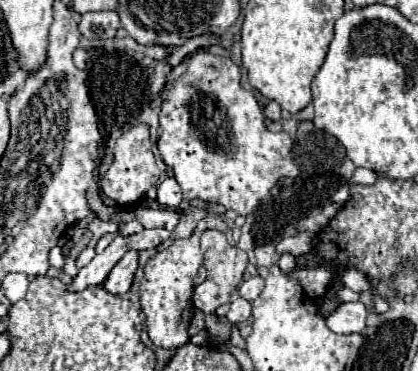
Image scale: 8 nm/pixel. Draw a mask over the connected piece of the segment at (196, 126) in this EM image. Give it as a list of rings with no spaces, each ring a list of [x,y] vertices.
[[[209,52],[191,54],[187,62],[173,68],[171,74],[167,76],[167,86],[161,94],[163,106],[159,114],[157,148],[161,152],[163,162],[173,168],[175,178],[183,178],[183,182],[179,182],[183,188],[183,202],[178,207],[178,211],[137,207],[135,217],[144,228],[161,226],[161,228],[173,230],[177,222],[181,220],[181,216],[184,216],[193,198],[223,204],[225,208],[247,216],[255,210],[259,200],[263,200],[281,178],[297,178],[299,168],[295,166],[291,158],[293,140],[289,138],[287,132],[275,134],[267,130],[261,106],[257,104],[253,92],[241,88],[239,78],[241,78],[239,68],[229,58],[213,56]]]

